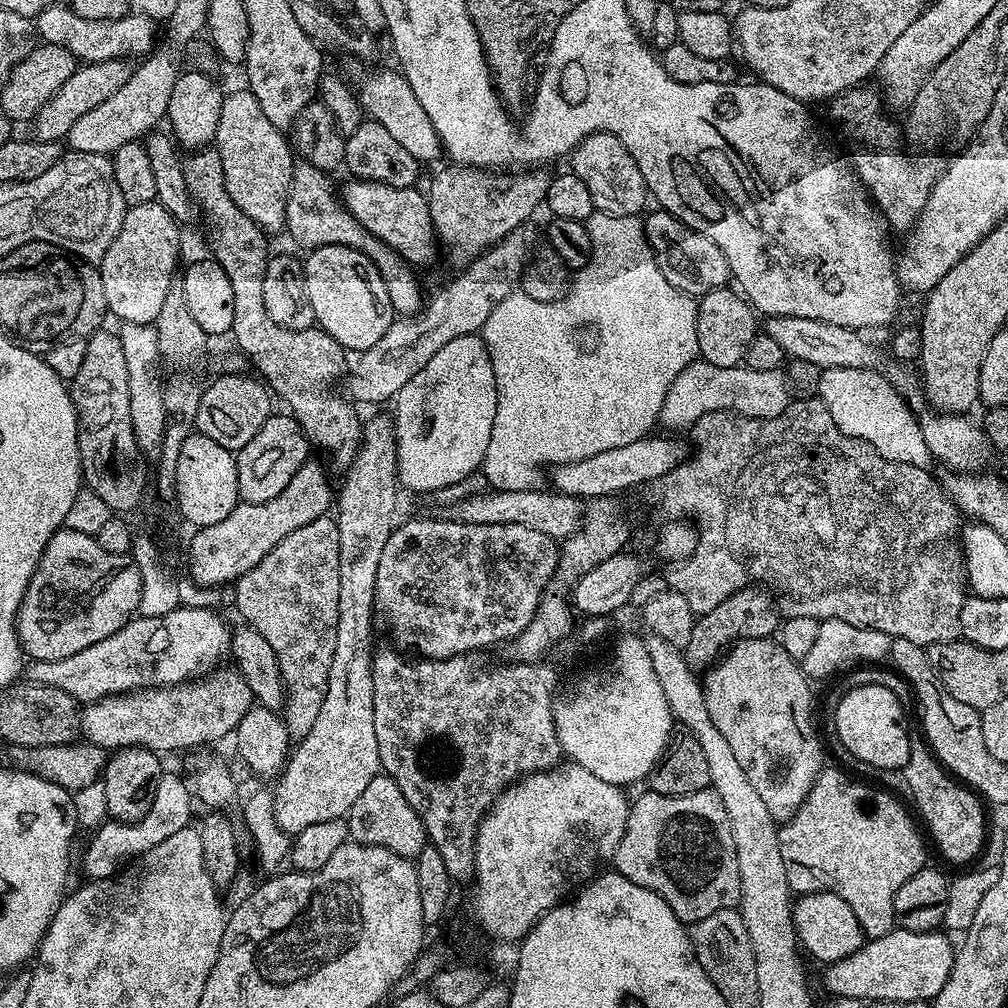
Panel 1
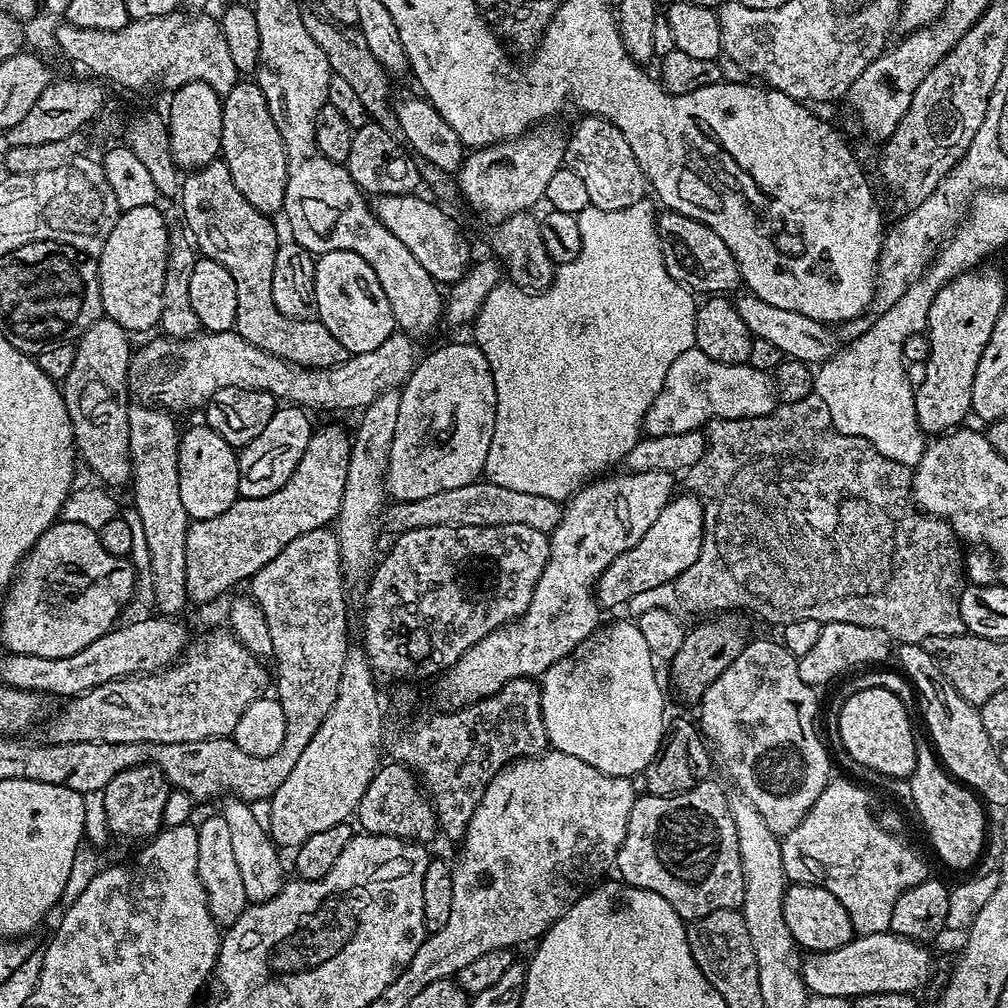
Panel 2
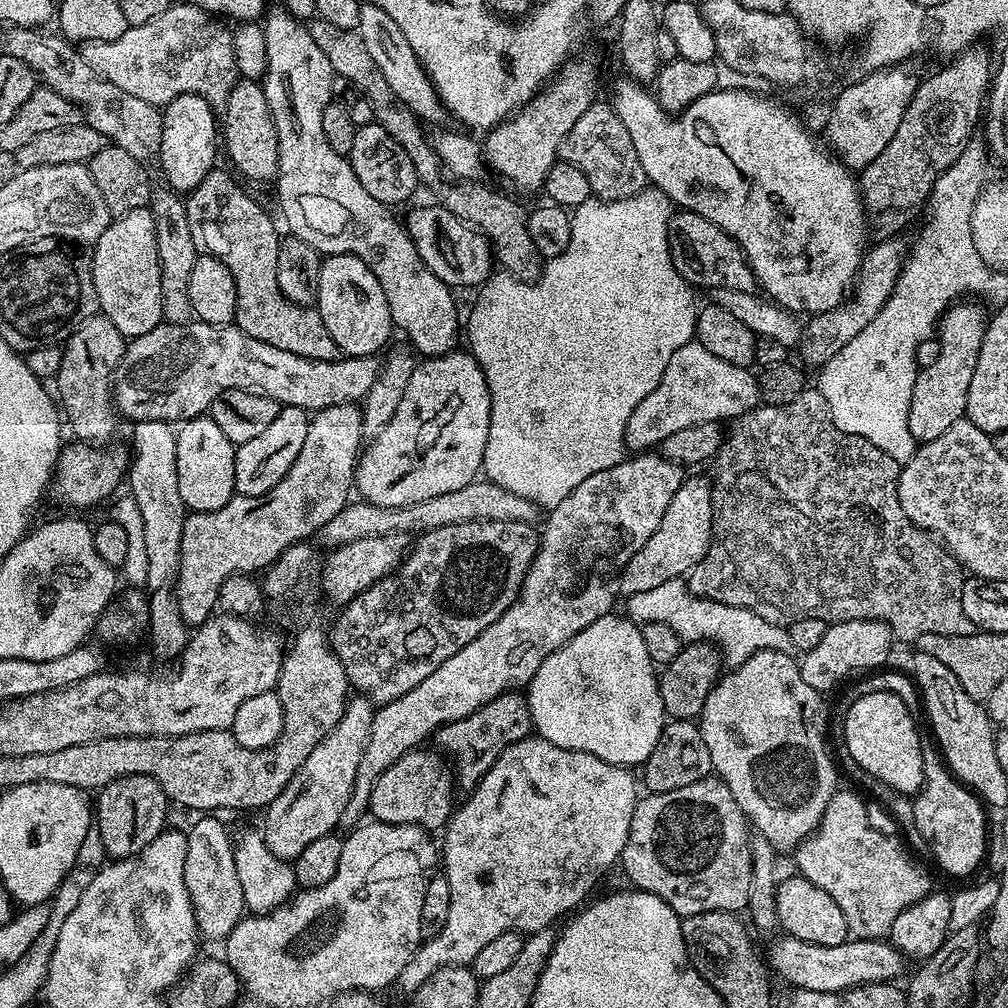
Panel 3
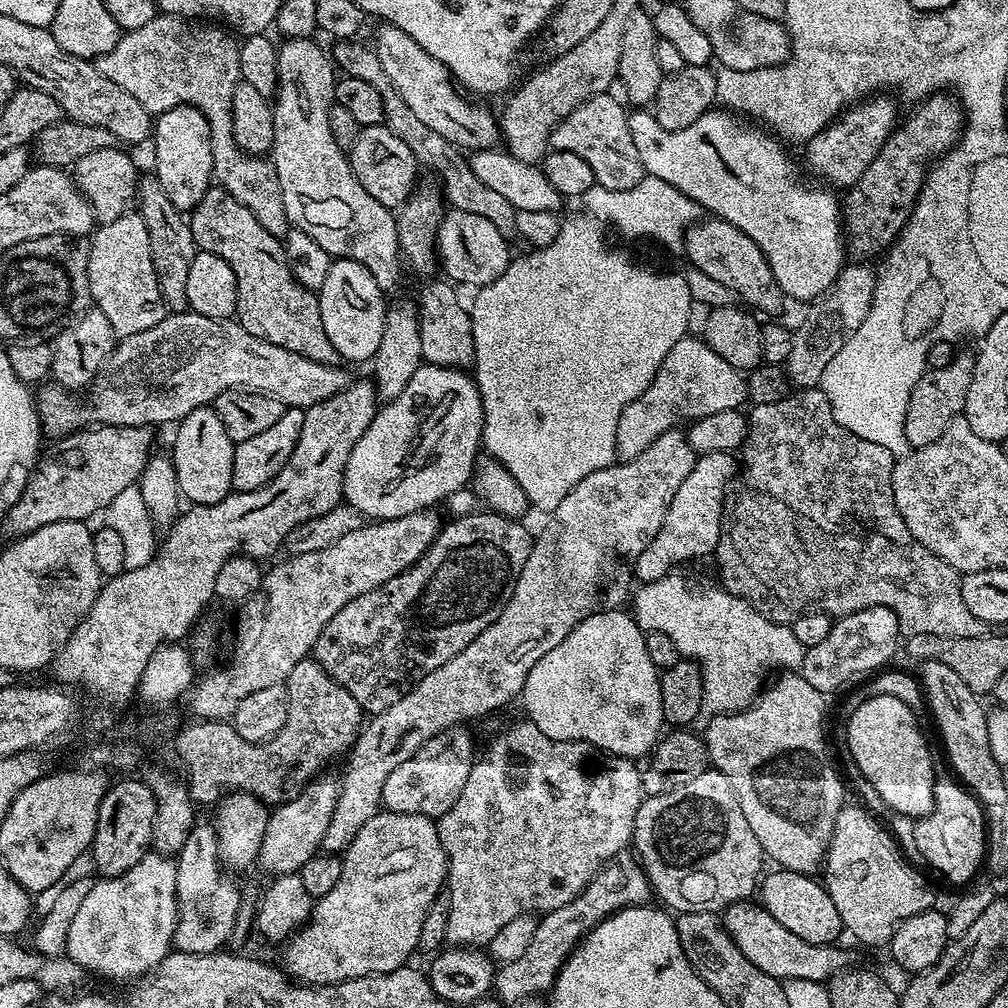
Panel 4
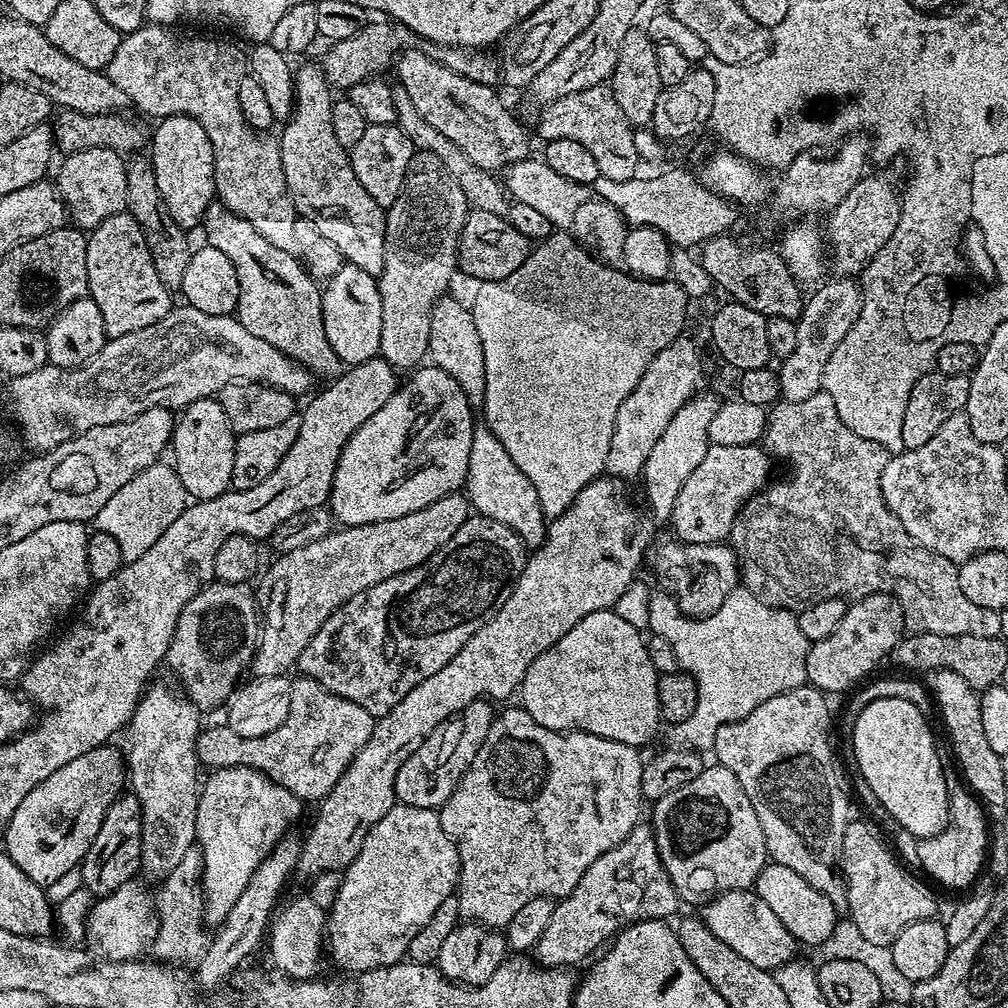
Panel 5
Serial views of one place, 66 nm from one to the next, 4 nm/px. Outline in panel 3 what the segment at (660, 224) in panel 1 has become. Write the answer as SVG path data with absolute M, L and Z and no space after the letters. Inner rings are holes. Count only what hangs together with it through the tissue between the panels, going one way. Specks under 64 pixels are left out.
M673 211L672 221L668 223L668 252L672 255L673 269L689 286L695 286L697 289L757 291L756 275L748 265L748 259L738 242L714 222L702 218L702 214Z

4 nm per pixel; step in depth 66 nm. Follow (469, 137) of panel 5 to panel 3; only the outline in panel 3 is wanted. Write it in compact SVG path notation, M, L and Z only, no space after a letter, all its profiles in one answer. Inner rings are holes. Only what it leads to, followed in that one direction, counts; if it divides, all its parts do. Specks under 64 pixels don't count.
M371 2L361 3L357 32L365 43L370 58L377 63L378 70L385 75L390 90L397 94L399 100L421 121L429 120L430 123L436 124L432 126L443 125L440 123L443 122L444 116L446 117L446 109L440 100L440 95L436 93L432 80L418 62L414 50L410 50L410 42L407 41L405 34L395 25L394 18Z

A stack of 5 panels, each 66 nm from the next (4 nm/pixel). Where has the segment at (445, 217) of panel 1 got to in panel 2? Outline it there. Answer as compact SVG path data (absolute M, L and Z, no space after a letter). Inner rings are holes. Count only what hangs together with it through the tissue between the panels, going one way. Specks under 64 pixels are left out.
M537 126L517 139L500 140L486 148L469 151L454 176L458 192L491 222L535 209L535 204L544 200L552 175L565 167L566 132L548 127L552 126Z

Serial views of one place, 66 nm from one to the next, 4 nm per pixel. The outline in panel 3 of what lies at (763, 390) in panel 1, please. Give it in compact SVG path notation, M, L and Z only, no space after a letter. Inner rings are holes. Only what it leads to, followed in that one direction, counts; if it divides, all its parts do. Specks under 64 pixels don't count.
M693 342L682 346L670 357L670 363L666 366L666 374L662 374L662 382L634 406L634 414L630 414L630 422L626 424L624 443L632 450L652 450L660 446L666 438L678 431L679 428L694 426L696 423L705 423L713 418L719 418L724 422L731 422L738 416L744 416L750 410L754 410L761 403L759 382L755 375L746 368L739 368L730 362L722 362L706 350L699 342Z

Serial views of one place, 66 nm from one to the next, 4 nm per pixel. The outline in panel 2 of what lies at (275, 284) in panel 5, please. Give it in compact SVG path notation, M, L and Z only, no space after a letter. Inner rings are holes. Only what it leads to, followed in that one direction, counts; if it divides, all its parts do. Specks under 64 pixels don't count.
M222 158L211 160L206 166L193 168L183 177L178 201L184 211L187 231L194 237L201 257L216 260L234 278L238 293L238 314L234 331L246 342L288 360L303 368L329 368L346 362L349 353L318 318L295 320L286 318L274 306L270 294L270 278L274 278L274 254L278 247L276 228L265 213L254 210L230 178L230 170Z

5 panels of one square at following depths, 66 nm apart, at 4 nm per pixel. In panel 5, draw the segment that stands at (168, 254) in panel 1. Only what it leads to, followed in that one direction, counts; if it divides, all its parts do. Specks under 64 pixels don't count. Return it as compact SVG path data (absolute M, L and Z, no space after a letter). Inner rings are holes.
M127 211L106 218L97 228L91 229L86 250L86 274L88 275L88 296L102 310L104 335L111 338L130 334L130 330L142 330L142 326L150 326L162 319L174 307L173 293L158 278L158 270L154 270L154 258L146 246L146 238Z

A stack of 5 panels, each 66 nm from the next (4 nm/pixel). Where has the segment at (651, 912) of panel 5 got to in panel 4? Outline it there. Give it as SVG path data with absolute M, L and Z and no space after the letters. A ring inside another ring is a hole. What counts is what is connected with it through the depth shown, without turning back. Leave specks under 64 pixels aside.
M632 854L615 856L585 886L582 894L578 894L578 898L574 898L558 910L543 913L537 919L534 938L530 938L522 958L503 965L495 973L495 995L501 1001L509 1000L509 1005L514 1006L519 1000L535 997L537 994L542 994L540 993L542 991L545 993L556 983L556 975L568 960L568 955L592 929L597 928L607 916L613 916L623 908L636 908L640 904L648 904L653 896L652 884L643 867L638 866L637 857Z

